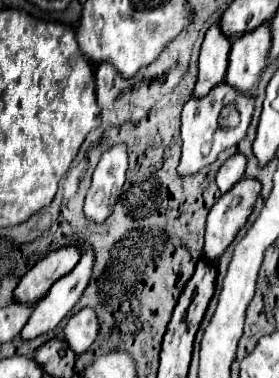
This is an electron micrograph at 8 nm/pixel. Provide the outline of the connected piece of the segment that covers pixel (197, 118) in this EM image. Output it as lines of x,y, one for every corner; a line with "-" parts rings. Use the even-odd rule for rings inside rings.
228,83
216,85
216,89
212,89
206,97
200,97
200,99
192,97
182,109
182,131
180,131
182,133
182,157
180,157
178,173
180,175
194,175
202,167
212,165
224,149
236,145
246,135
246,129
252,119
252,111
254,111
254,99
248,97
246,93
242,95
238,89
232,89
232,85
228,87
-
230,101
240,111
240,125
236,129
228,129
228,131
218,129
218,113

